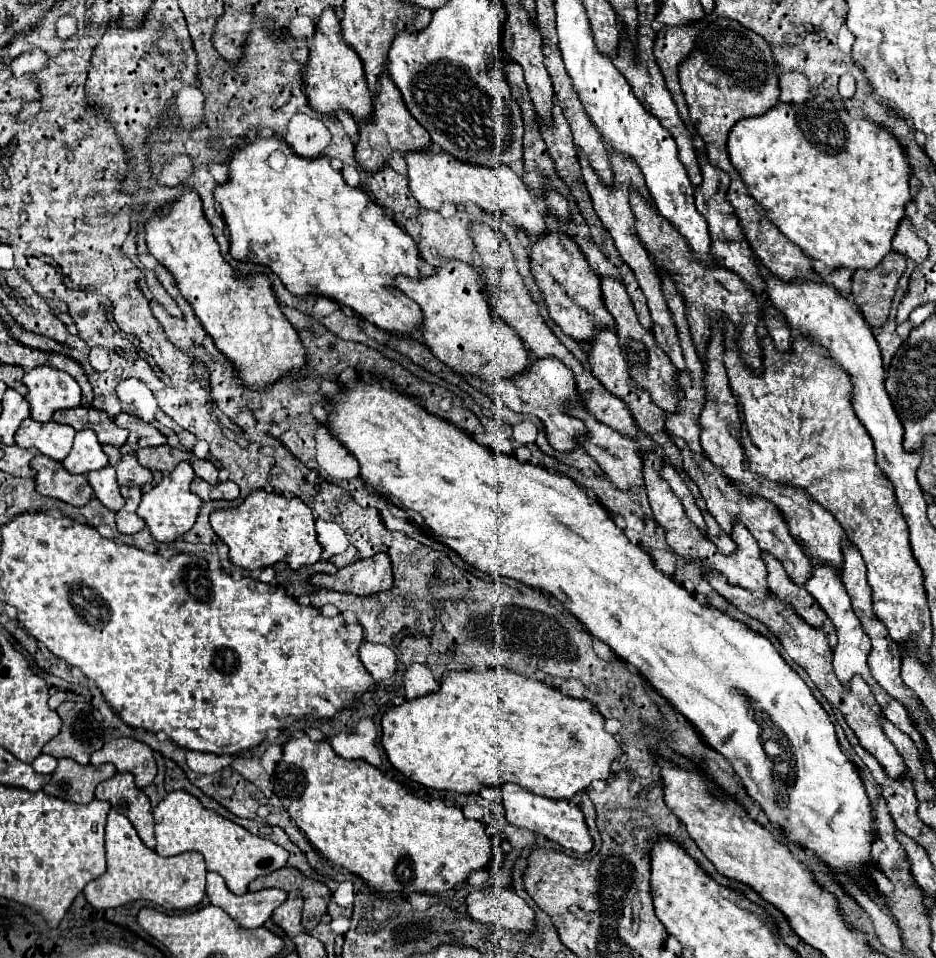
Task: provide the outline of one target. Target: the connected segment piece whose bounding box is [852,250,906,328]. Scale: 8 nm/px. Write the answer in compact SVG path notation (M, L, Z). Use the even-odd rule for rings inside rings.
M890 252L874 270L856 270L852 278L852 294L866 322L874 328L886 324L898 280L906 270L906 258Z

